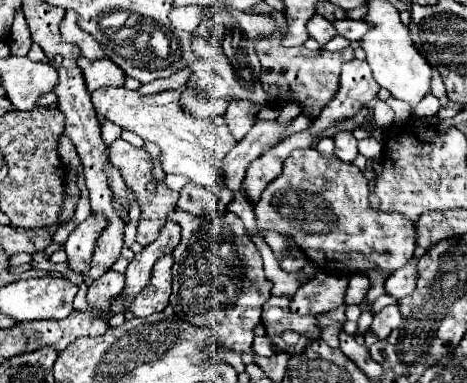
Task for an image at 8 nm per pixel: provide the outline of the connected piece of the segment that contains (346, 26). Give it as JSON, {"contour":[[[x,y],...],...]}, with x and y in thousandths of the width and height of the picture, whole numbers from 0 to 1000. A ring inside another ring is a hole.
{"contour":[[[730,50],[730,55],[717,55],[713,65],[717,65],[722,86],[734,91],[739,102],[747,102],[747,107],[764,107],[764,102],[773,102],[773,97],[790,81],[790,70],[794,70],[794,65],[790,65],[786,55],[777,55],[777,50],[769,50],[769,55],[756,55],[756,50]]]}

